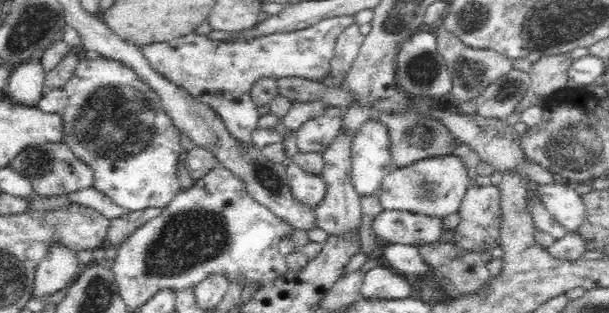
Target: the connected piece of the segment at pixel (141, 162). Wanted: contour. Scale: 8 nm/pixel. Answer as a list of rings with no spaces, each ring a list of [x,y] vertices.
[[[82,54],[72,78],[63,89],[67,94],[67,104],[60,116],[64,131],[61,142],[94,172],[93,188],[129,212],[146,208],[165,209],[182,191],[183,183],[177,178],[176,170],[185,152],[180,145],[181,132],[162,108],[159,94],[127,64],[104,56],[89,59]]]

